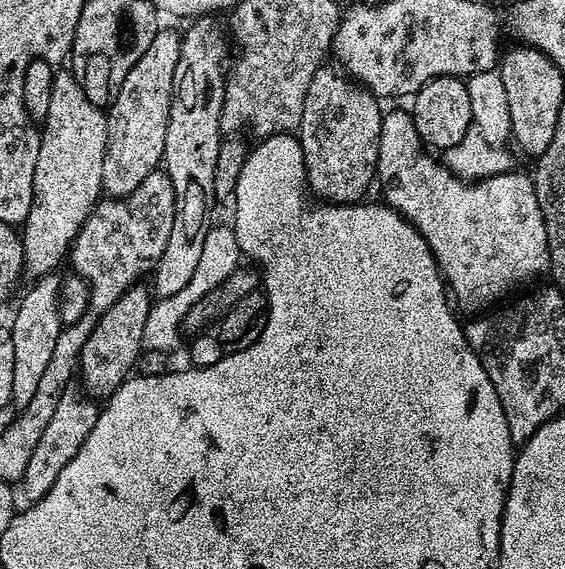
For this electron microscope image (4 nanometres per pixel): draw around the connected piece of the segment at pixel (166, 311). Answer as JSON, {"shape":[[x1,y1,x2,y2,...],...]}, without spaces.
{"shape":[[229,223,216,224,206,229,204,254,200,254,200,262,196,265,196,274,192,274,188,286,184,286,184,290,179,290,176,294,163,296,151,303,148,322,144,322,143,349,173,353,174,347,182,340,188,310,192,310,192,306,196,302,200,302,209,292,214,291,223,280,229,278,231,273,240,266,243,254,238,249,233,227]]}

